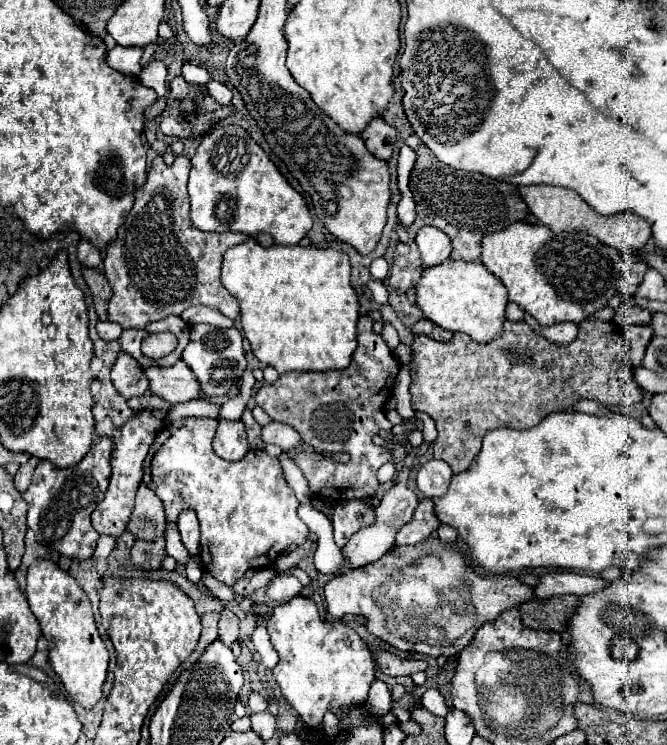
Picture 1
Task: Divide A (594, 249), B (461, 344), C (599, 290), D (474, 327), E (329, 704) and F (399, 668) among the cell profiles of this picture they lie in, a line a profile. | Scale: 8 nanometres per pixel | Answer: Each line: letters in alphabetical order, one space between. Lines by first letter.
A C
B
D
E
F

